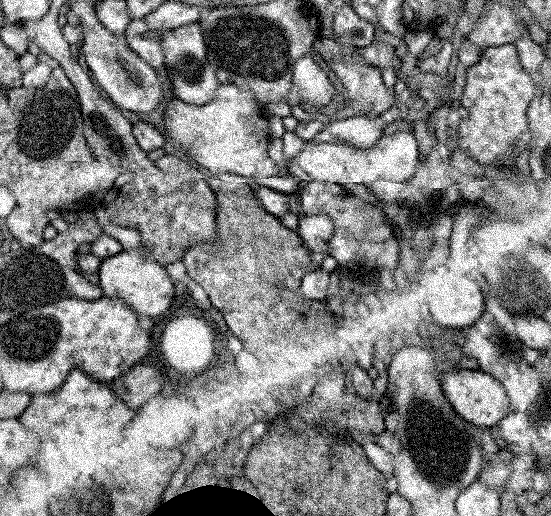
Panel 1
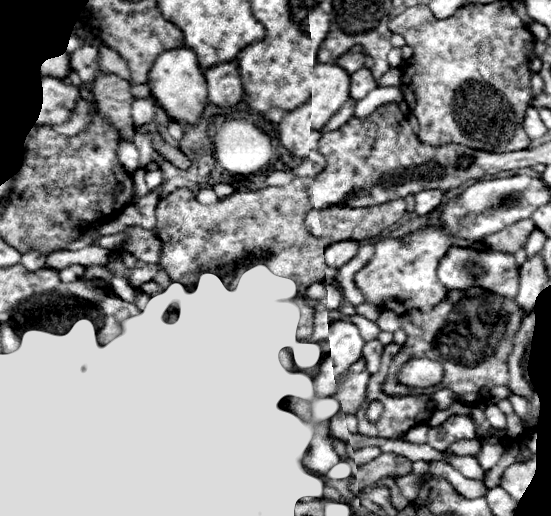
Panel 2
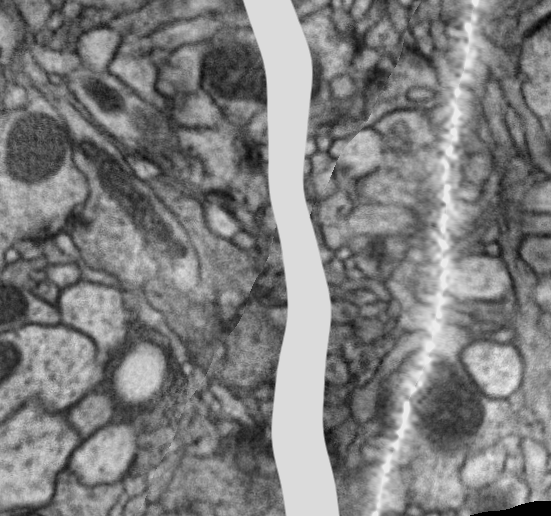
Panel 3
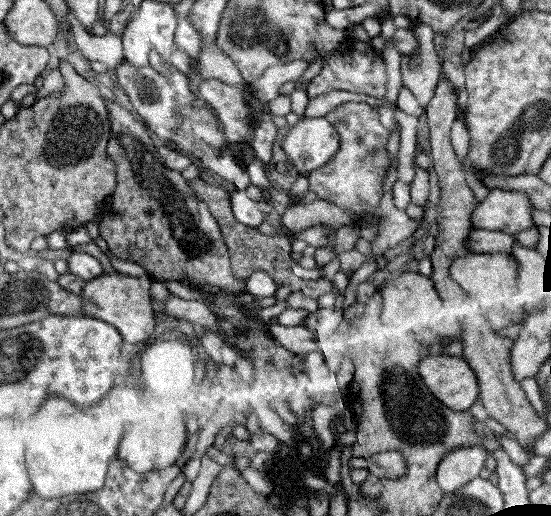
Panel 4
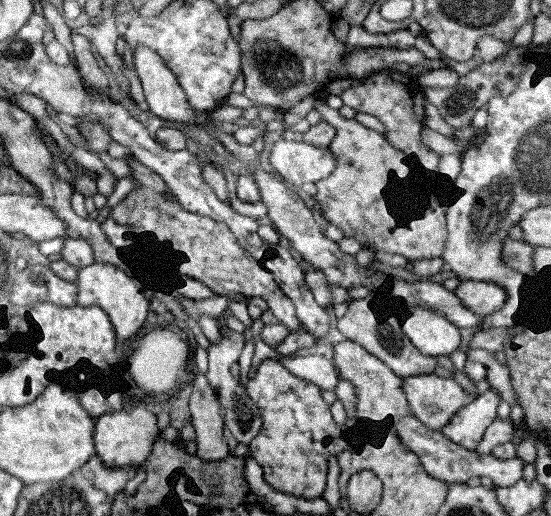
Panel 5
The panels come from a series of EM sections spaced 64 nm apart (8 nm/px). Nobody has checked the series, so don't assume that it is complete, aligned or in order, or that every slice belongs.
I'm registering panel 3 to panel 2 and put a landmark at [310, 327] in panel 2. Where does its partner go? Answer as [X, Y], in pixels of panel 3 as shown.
[334, 200]

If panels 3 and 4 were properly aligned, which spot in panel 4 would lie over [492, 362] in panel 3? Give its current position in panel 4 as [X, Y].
[446, 375]

